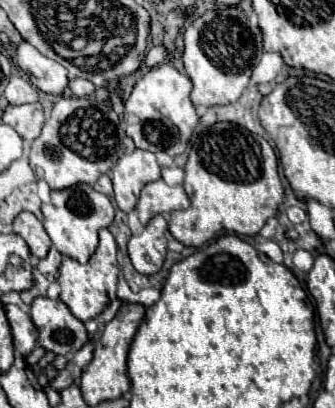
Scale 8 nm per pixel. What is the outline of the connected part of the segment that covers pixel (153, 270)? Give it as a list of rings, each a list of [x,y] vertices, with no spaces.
[[[155,216],[141,234],[131,236],[129,240],[129,258],[139,274],[151,276],[157,274],[163,266],[167,252],[167,220],[163,216]]]

